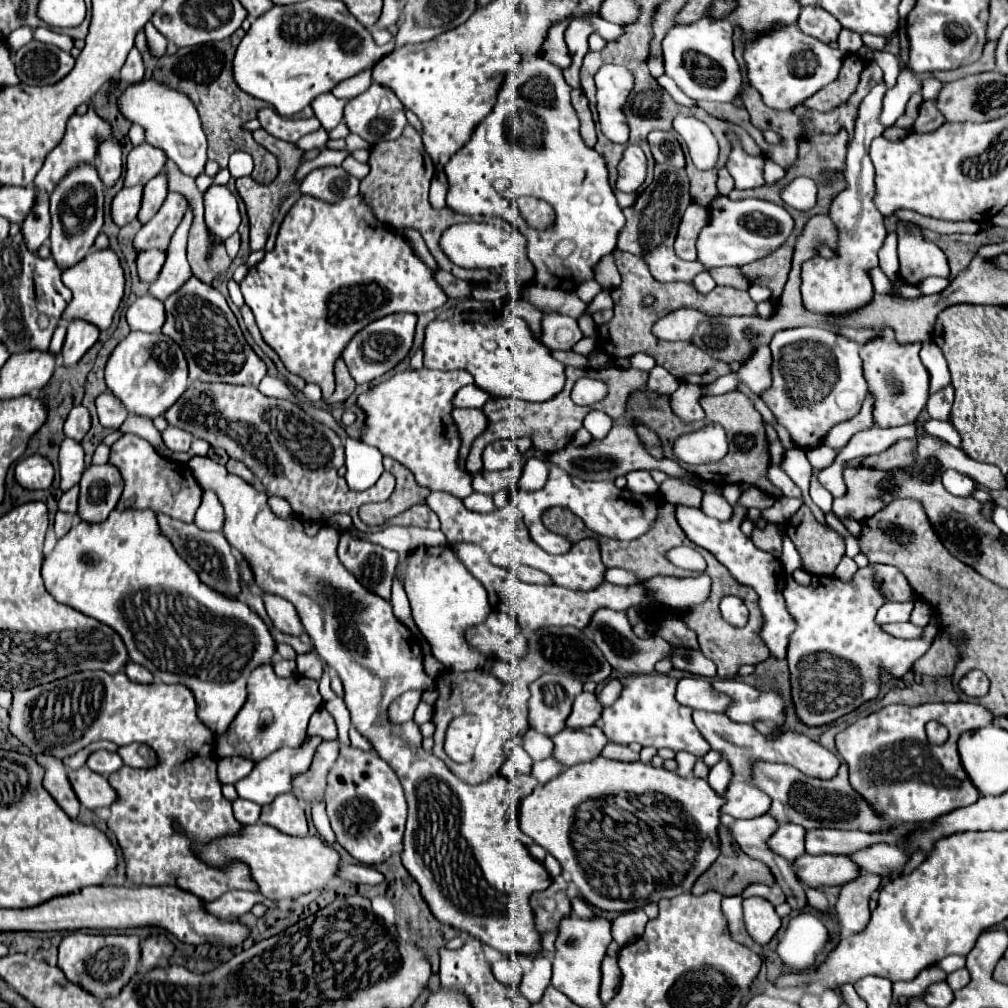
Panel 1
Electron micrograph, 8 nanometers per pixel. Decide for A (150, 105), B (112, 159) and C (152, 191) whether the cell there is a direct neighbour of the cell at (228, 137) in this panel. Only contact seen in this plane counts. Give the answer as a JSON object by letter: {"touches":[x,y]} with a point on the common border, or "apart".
{"A":{"touches":[195,109]},"B":"apart","C":"apart"}

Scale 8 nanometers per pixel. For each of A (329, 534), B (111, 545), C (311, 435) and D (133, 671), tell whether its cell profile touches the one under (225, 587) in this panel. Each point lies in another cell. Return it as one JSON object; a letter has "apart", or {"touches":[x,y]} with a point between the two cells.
{"A":{"touches":[229,543]},"B":{"touches":[189,564]},"C":"apart","D":"apart"}

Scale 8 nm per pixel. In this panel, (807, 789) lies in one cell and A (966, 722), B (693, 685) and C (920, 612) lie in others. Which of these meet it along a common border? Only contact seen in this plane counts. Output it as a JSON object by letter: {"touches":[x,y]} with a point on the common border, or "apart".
{"A":{"touches":[861,795]},"B":"apart","C":"apart"}

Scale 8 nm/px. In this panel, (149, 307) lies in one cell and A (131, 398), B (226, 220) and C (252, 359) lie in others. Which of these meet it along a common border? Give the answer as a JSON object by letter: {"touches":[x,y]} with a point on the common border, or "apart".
{"A":{"touches":[145,332]},"B":"apart","C":{"touches":[165,315]}}

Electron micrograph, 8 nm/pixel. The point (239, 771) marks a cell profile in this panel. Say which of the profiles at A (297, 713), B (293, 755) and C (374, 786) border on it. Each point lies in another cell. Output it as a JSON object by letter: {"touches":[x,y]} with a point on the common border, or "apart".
{"A":{"touches":[238,755]},"B":{"touches":[246,775]},"C":"apart"}

